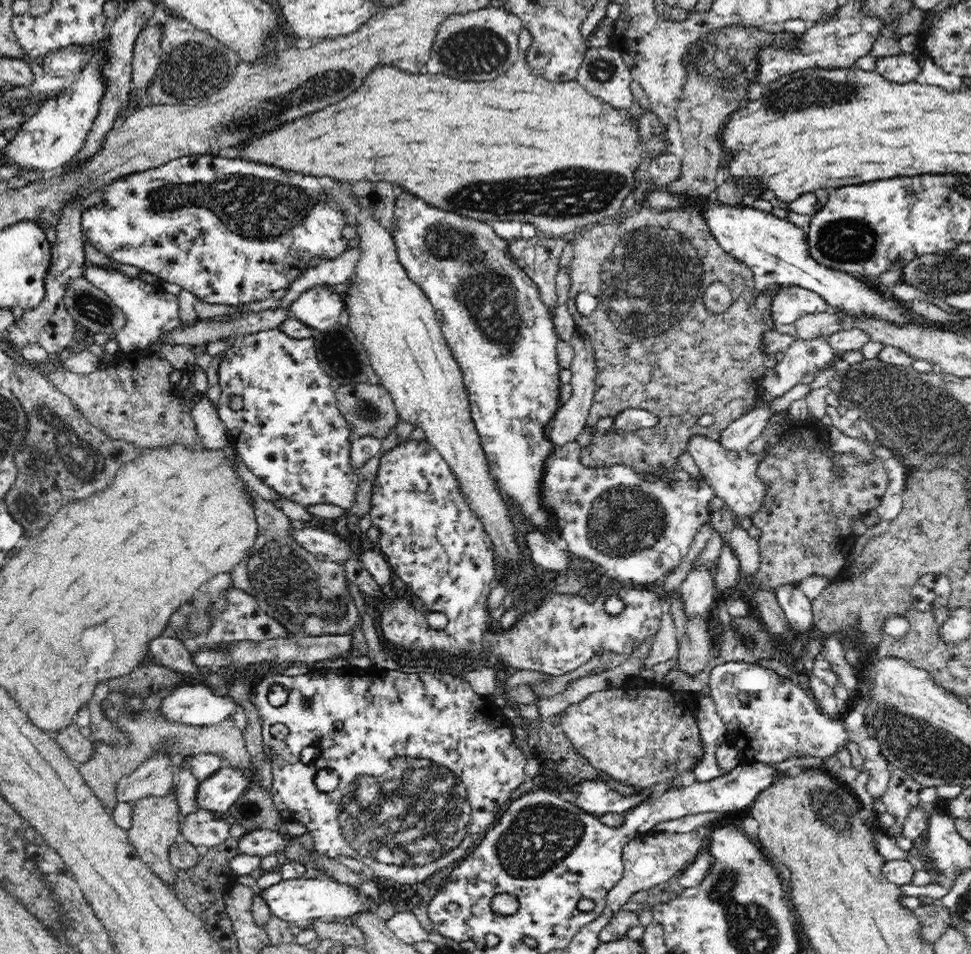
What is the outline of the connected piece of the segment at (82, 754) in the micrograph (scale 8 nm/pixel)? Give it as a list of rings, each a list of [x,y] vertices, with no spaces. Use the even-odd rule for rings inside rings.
[[[75,722],[60,730],[56,742],[77,765],[90,762],[96,754],[96,743],[82,734]]]

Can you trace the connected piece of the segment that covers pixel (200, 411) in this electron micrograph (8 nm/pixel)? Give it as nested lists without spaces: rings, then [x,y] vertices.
[[[196,395],[191,408],[196,428],[198,429],[199,441],[206,447],[221,447],[226,445],[228,432],[224,421],[218,413],[218,405],[205,395]]]

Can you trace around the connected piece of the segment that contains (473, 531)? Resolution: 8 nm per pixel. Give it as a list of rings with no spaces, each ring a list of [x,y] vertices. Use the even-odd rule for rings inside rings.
[[[410,441],[400,444],[394,452],[380,458],[378,477],[373,482],[372,508],[370,516],[372,524],[380,528],[381,537],[378,542],[382,556],[388,558],[391,569],[400,580],[410,588],[415,600],[421,600],[427,612],[442,612],[448,619],[448,625],[442,630],[429,627],[426,615],[409,604],[408,597],[394,598],[386,595],[381,605],[374,608],[382,613],[381,627],[384,637],[406,650],[424,650],[431,652],[447,651],[452,656],[469,654],[472,658],[492,656],[502,660],[502,668],[508,665],[518,670],[533,670],[551,676],[560,676],[576,670],[588,662],[597,652],[612,651],[614,654],[630,655],[638,644],[650,636],[655,636],[661,628],[665,616],[663,598],[651,590],[636,590],[629,586],[622,589],[620,598],[625,608],[618,616],[611,616],[604,611],[605,596],[598,596],[593,604],[584,600],[582,594],[576,596],[552,594],[546,604],[538,608],[536,615],[518,622],[502,636],[490,634],[490,616],[487,612],[487,601],[495,582],[497,566],[494,565],[494,553],[490,539],[483,531],[481,524],[471,514],[462,495],[459,494],[458,483],[451,474],[448,463],[424,441]]]

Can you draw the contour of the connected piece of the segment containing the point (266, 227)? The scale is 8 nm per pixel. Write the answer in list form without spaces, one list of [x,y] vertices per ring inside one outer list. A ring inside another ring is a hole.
[[[195,155],[178,158],[156,170],[125,176],[89,192],[83,201],[85,210],[81,221],[85,242],[92,244],[94,248],[116,262],[138,266],[151,274],[158,275],[162,280],[166,279],[172,284],[180,285],[182,289],[193,292],[200,300],[226,304],[226,306],[238,306],[270,298],[275,290],[288,289],[290,284],[302,274],[310,258],[324,256],[324,258],[334,259],[346,250],[347,240],[342,239],[340,233],[340,228],[344,226],[344,219],[342,215],[338,215],[334,209],[330,208],[330,204],[327,204],[323,195],[324,187],[316,181],[316,176],[306,176],[302,172],[284,170],[272,164],[258,164],[252,160],[240,160],[240,158],[232,160],[226,156],[228,155]]]

